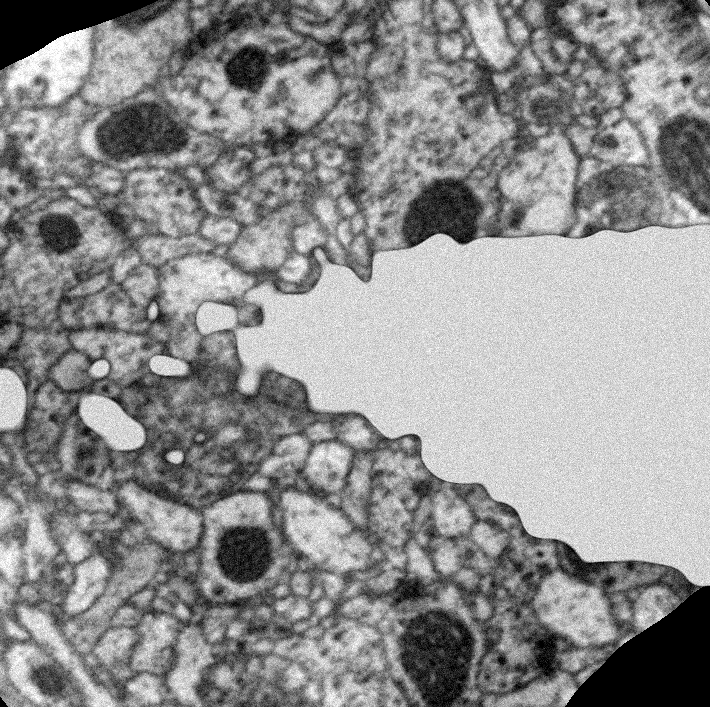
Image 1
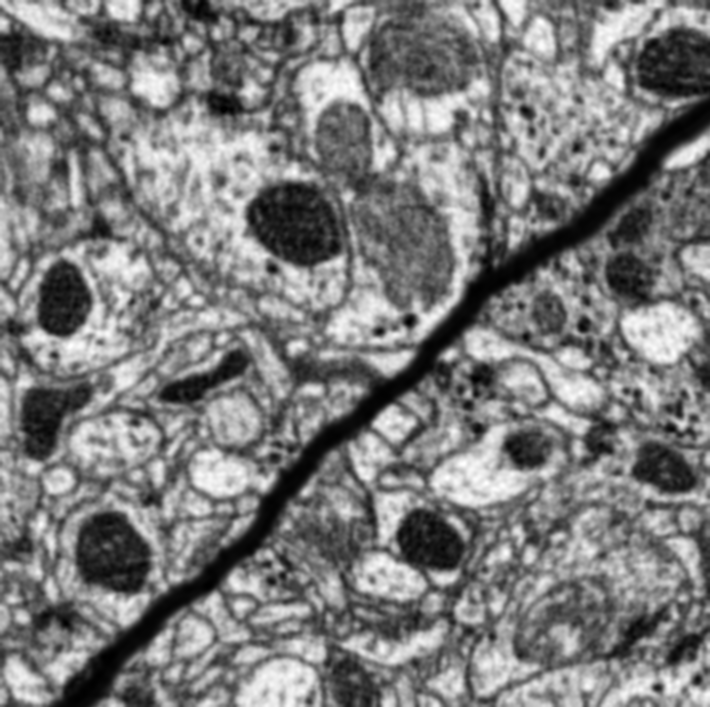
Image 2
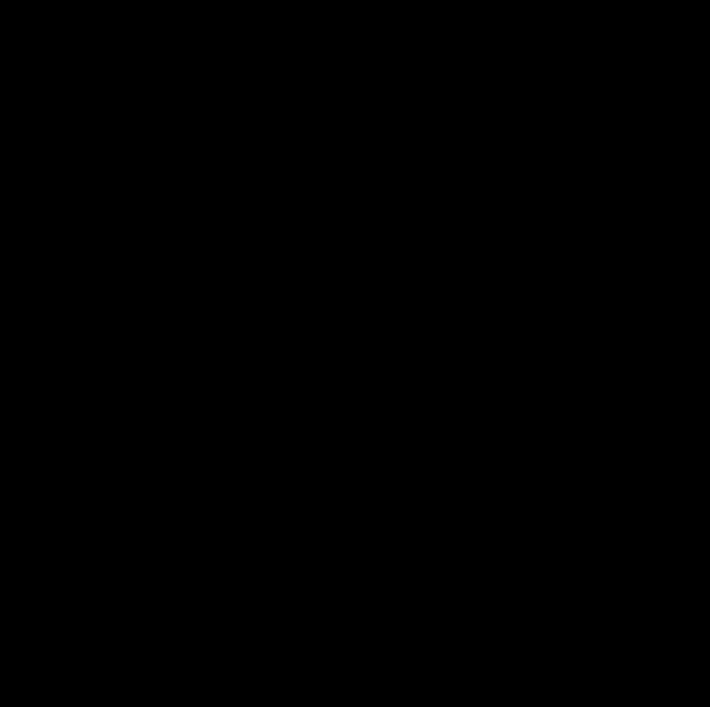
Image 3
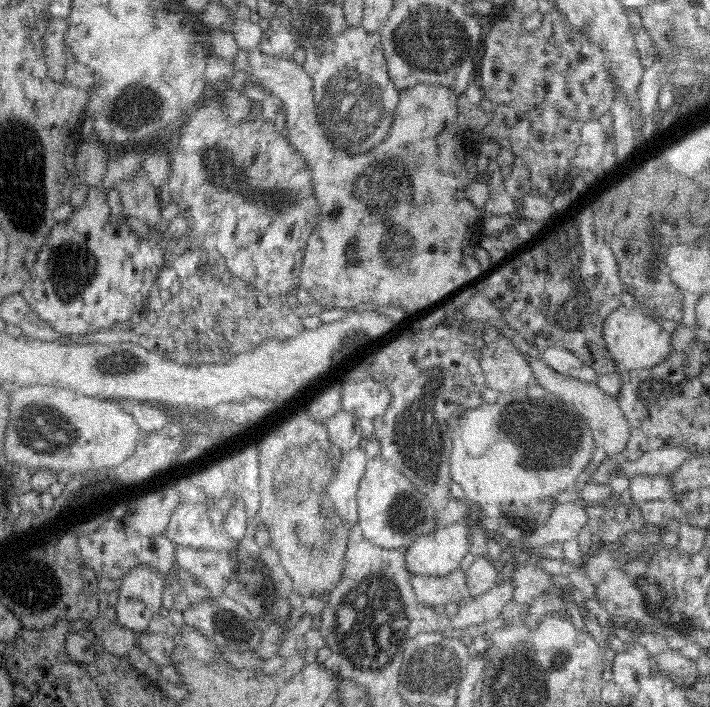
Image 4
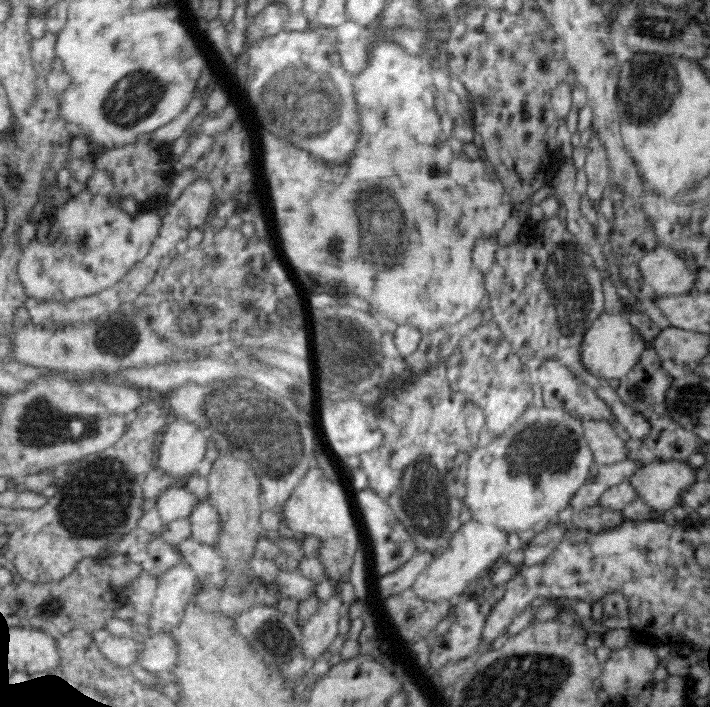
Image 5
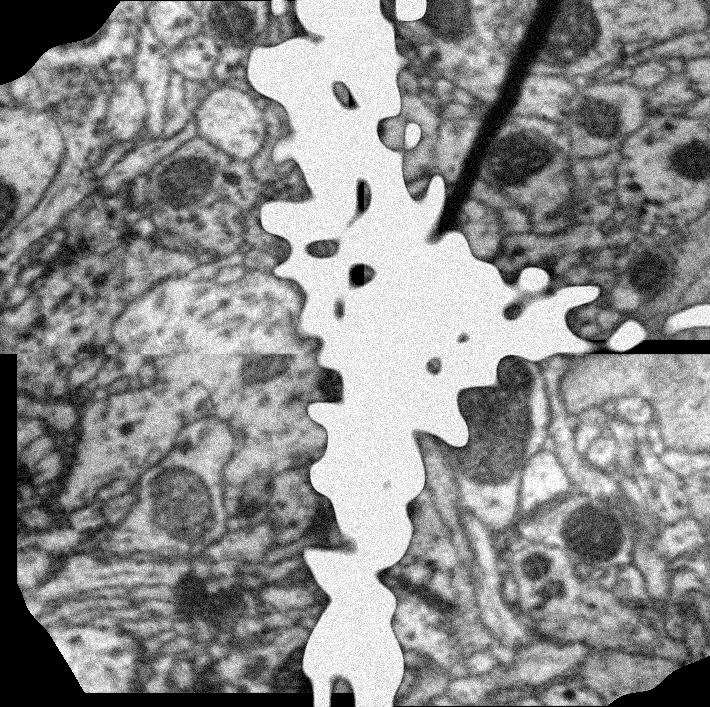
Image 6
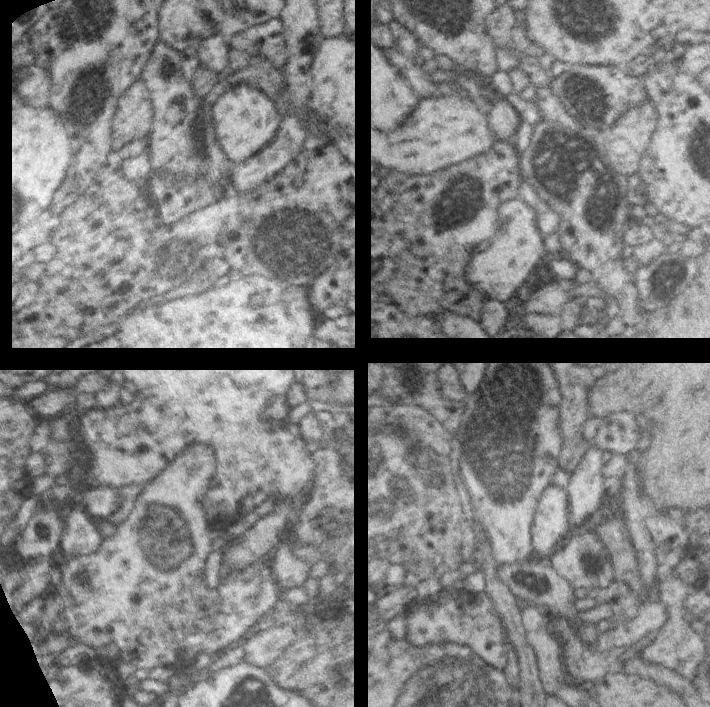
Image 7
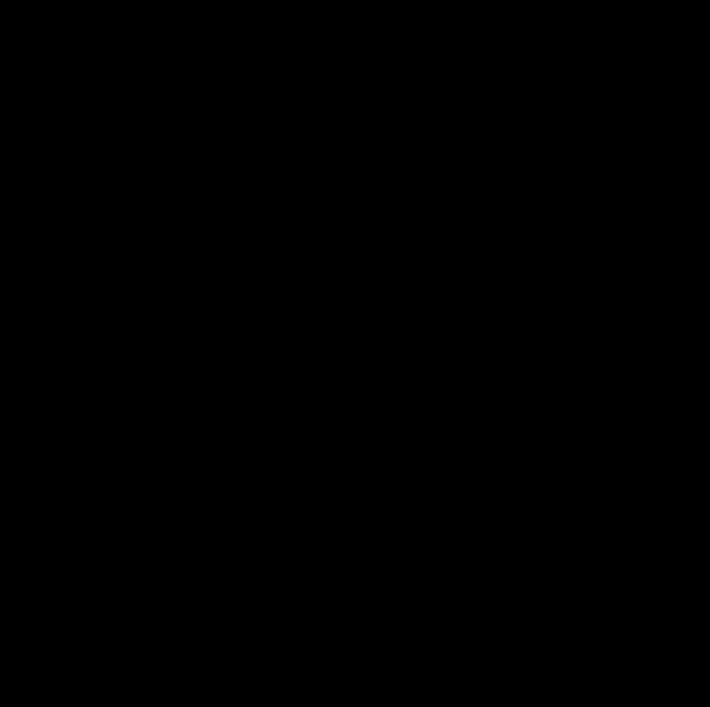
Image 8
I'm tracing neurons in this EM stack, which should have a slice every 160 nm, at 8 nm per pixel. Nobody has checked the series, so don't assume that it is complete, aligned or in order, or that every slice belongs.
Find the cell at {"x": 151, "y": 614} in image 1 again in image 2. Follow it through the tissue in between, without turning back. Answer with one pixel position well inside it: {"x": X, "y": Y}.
{"x": 448, "y": 686}

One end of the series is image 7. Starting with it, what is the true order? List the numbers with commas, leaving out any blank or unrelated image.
7, 6, 5, 4, 2, 1

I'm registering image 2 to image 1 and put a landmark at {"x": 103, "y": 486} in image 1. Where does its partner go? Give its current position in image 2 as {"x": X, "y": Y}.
{"x": 309, "y": 594}

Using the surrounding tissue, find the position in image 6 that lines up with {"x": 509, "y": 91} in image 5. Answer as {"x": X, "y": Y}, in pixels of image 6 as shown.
{"x": 52, "y": 338}

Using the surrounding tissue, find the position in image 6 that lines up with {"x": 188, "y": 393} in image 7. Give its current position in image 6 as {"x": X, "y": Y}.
{"x": 214, "y": 367}

